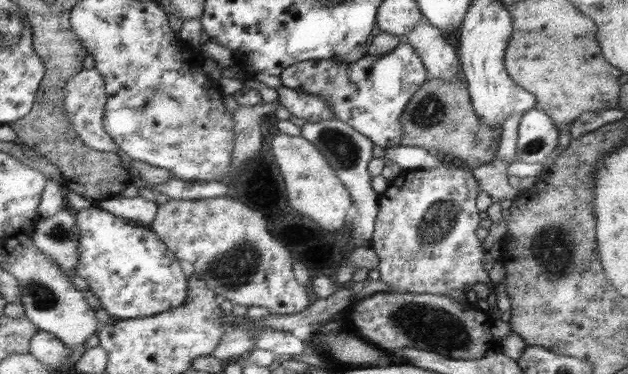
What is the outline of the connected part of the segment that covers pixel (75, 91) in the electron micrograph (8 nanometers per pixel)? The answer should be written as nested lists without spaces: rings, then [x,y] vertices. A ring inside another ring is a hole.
[[[84,68],[66,84],[64,106],[66,107],[67,118],[70,119],[71,126],[73,126],[77,132],[78,138],[81,139],[86,146],[93,148],[93,150],[115,153],[115,145],[118,148],[119,146],[111,139],[105,126],[105,106],[107,100],[106,81],[102,77],[102,73],[95,68]]]

